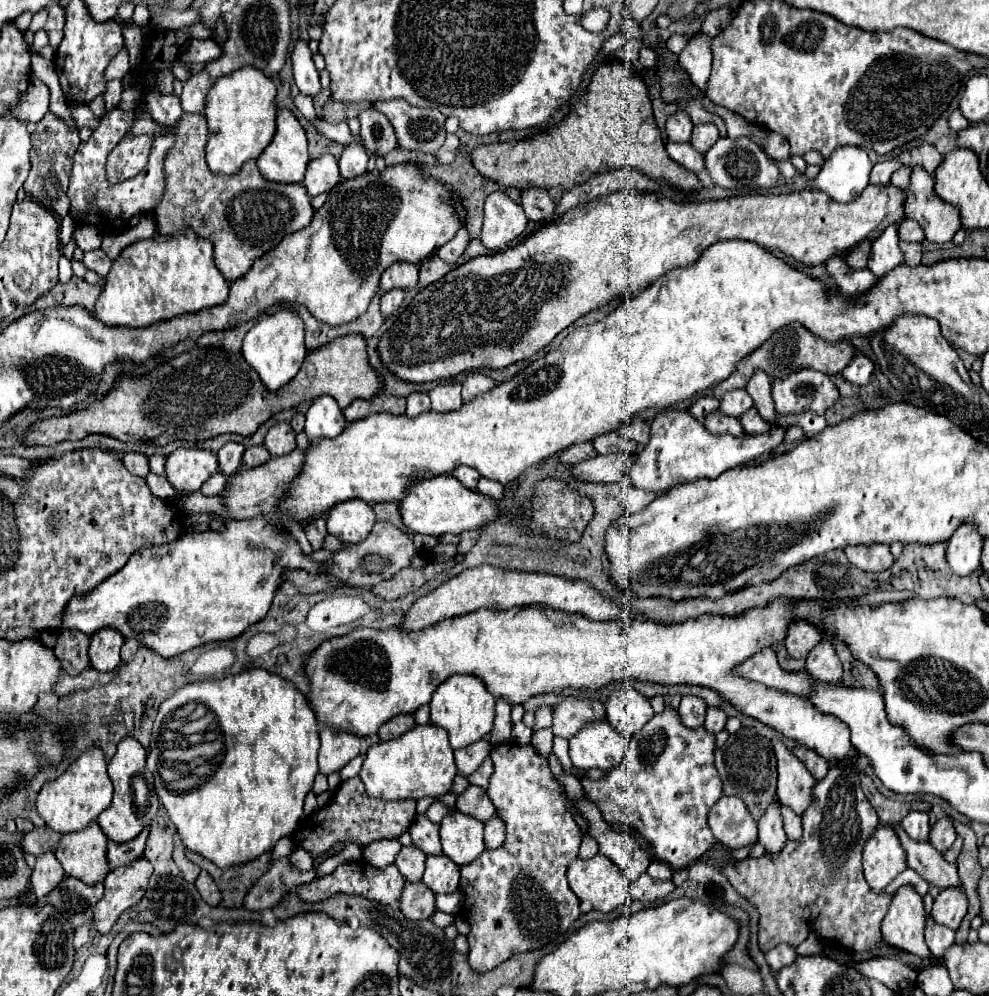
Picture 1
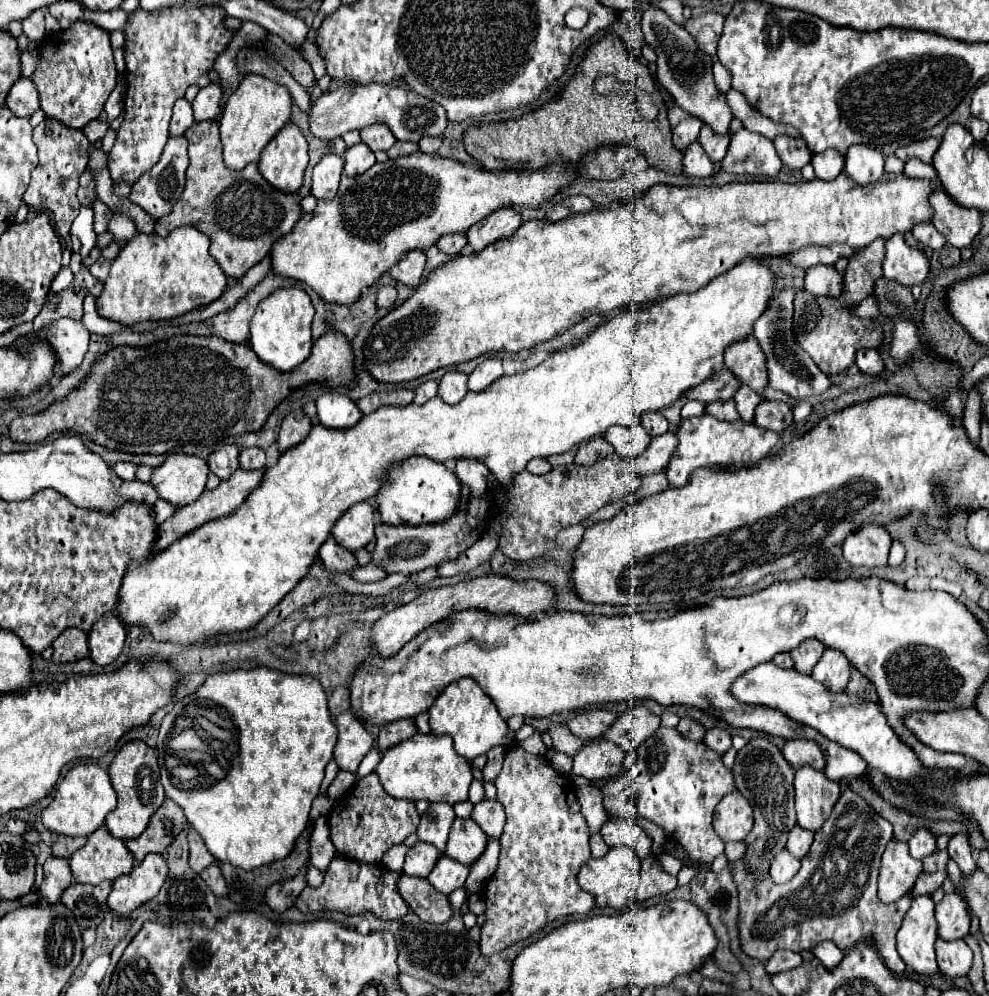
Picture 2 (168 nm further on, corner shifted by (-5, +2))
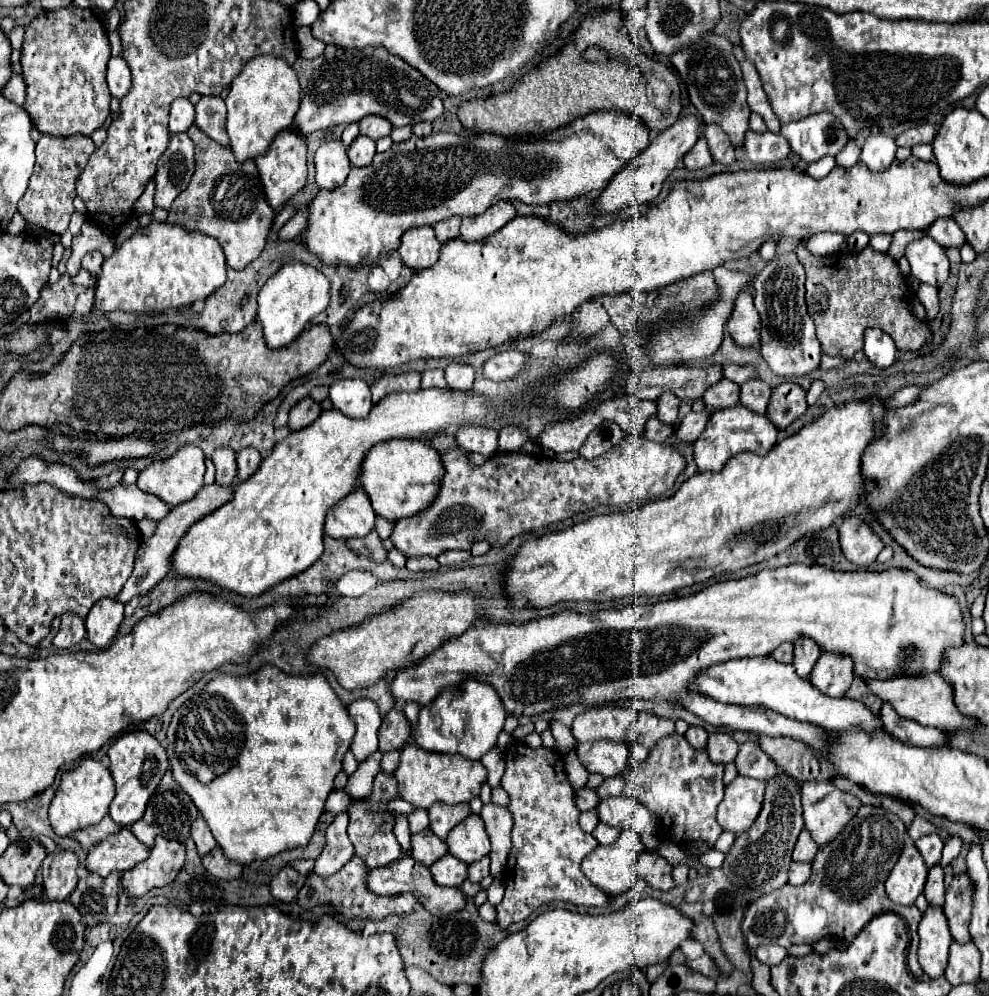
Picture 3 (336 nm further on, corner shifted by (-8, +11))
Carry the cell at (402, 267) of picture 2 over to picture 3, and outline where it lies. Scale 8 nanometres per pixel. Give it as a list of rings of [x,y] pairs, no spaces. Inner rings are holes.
[[[414,227],[402,235],[402,245],[398,249],[402,263],[414,271],[432,267],[440,253],[440,241],[432,227]]]

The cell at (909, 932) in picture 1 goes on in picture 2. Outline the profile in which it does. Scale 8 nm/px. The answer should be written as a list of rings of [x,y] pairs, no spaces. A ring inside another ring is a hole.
[[[919,896],[913,900],[901,930],[897,932],[897,950],[903,962],[919,974],[935,974],[935,940],[937,920],[935,902],[931,896]]]

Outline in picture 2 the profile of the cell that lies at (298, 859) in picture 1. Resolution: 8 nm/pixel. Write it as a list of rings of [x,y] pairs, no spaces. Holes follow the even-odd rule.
[[[317,818],[311,832],[311,864],[323,872],[329,870],[329,864],[335,860],[337,850],[329,838],[327,818]]]

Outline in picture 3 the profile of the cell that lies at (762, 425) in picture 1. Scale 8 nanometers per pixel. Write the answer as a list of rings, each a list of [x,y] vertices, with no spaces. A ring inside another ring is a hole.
[[[782,383],[774,387],[766,409],[768,419],[772,419],[772,423],[778,429],[788,427],[794,419],[798,419],[806,411],[808,405],[804,397],[806,397],[806,391],[796,383]]]

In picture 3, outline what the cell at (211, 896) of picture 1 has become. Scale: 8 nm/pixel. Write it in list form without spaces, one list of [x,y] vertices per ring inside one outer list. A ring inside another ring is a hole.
[[[216,847],[212,853],[208,853],[208,855],[202,859],[202,863],[204,863],[204,867],[206,867],[214,877],[226,879],[226,881],[236,879],[236,877],[240,877],[240,873],[242,873],[242,865],[236,863],[236,861],[230,861],[220,847]]]

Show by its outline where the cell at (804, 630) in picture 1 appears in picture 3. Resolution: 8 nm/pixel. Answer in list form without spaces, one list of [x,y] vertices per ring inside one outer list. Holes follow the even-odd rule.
[[[800,637],[794,641],[794,667],[796,667],[796,673],[800,677],[808,677],[816,659],[820,657],[820,647],[818,643],[810,641],[808,637]]]

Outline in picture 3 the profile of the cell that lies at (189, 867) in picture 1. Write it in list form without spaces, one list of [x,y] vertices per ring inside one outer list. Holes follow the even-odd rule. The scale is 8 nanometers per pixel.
[[[198,817],[198,819],[192,823],[192,839],[194,839],[196,847],[198,847],[200,857],[204,857],[206,853],[210,853],[210,851],[218,845],[216,839],[212,837],[212,833],[210,833],[206,821],[204,821],[202,817]]]

